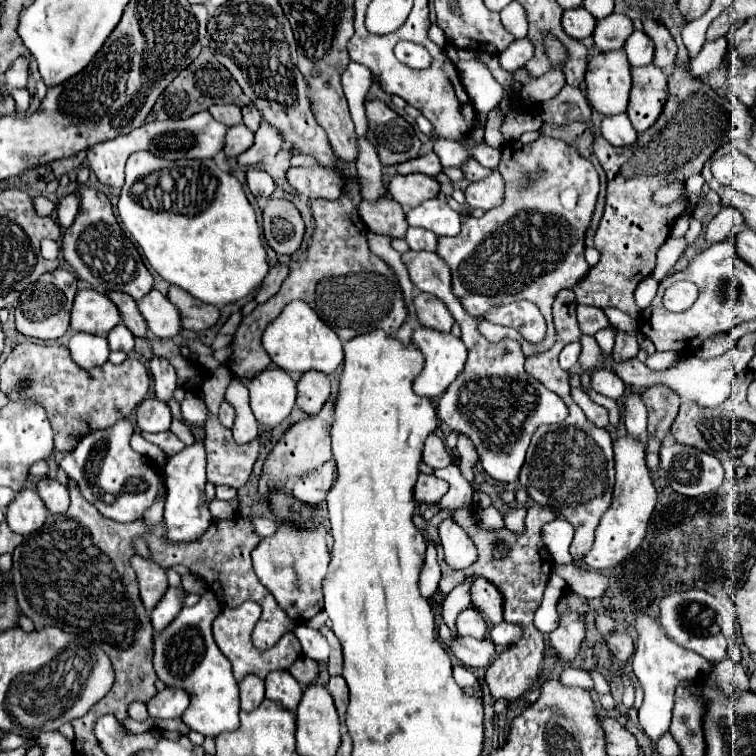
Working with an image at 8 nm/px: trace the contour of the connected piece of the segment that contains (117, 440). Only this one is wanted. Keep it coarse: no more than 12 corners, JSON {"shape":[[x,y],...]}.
{"shape":[[126,418],[60,462],[102,516],[142,518],[162,486]]}

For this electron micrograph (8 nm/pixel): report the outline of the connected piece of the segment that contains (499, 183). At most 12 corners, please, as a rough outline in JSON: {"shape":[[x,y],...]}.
{"shape":[[493,170],[464,190],[474,210],[487,211],[503,202],[503,178]]}

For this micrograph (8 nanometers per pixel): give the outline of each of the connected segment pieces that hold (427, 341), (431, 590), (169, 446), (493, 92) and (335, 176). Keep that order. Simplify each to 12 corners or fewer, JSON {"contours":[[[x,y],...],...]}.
{"contours":[[[418,326],[412,336],[426,362],[414,382],[420,396],[440,396],[466,364],[452,334]],[[436,544],[426,550],[426,568],[420,574],[424,598],[436,594],[441,570]],[[170,430],[140,432],[148,442],[174,456],[184,444]],[[460,60],[462,84],[474,108],[488,114],[502,86],[478,60]],[[320,164],[288,170],[310,200],[338,200],[346,174]]]}

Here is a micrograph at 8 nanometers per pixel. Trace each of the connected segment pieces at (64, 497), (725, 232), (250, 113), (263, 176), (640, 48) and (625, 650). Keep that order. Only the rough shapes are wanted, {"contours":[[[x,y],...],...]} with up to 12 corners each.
{"contours":[[[42,478],[38,494],[52,514],[66,512],[68,488],[56,478]],[[726,206],[706,228],[706,246],[730,236],[742,214]],[[254,104],[242,108],[244,124],[252,132],[258,130],[262,114]],[[248,170],[254,196],[272,196],[274,178],[262,170]],[[634,30],[624,44],[632,66],[652,64],[654,42]],[[614,630],[606,646],[618,662],[632,652],[632,638],[626,630]]]}

